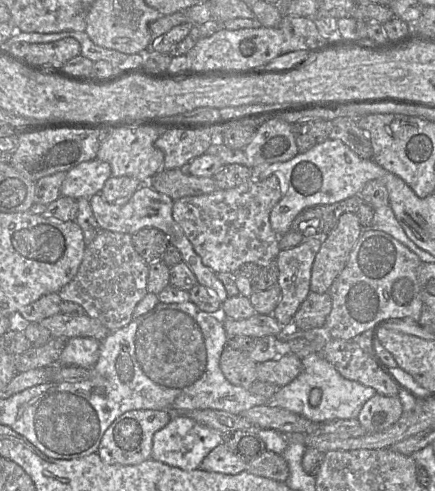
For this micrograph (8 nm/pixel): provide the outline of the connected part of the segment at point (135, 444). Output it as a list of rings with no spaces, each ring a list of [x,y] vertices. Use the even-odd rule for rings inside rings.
[[[131,410],[119,416],[105,431],[97,454],[109,465],[137,465],[152,458],[153,436],[173,418],[168,410]]]

